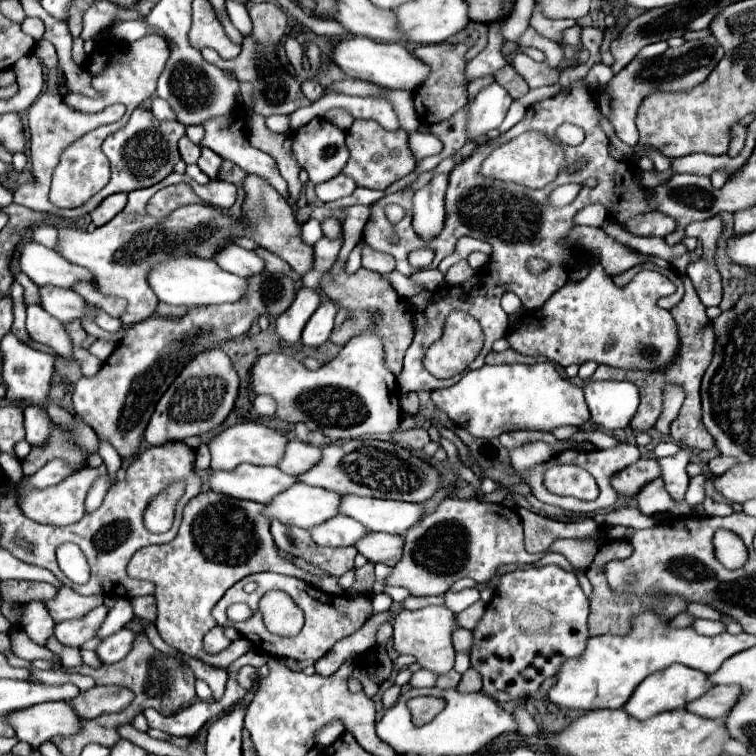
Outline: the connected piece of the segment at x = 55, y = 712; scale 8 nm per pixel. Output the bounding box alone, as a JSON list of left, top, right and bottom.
[4,702,80,748]

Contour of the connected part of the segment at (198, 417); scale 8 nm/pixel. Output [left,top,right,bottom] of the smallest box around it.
[144,346,240,446]

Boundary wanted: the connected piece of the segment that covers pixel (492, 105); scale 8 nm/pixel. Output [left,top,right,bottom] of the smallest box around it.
[468,82,512,138]

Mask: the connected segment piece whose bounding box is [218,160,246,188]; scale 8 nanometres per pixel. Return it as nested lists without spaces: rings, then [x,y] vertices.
[[[222,162],[222,168],[220,168],[220,174],[218,174],[218,180],[224,180],[224,182],[232,182],[232,184],[236,184],[238,188],[240,188],[240,184],[242,184],[242,178],[246,176],[246,172],[242,170],[242,168],[238,168],[238,166],[234,166],[232,162]]]

